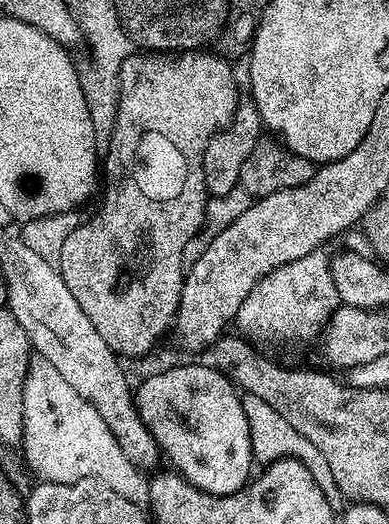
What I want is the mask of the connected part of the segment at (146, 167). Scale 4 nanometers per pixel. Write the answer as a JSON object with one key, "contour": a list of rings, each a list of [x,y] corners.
{"contour":[[[134,51],[118,72],[118,108],[115,109],[110,129],[110,145],[104,150],[104,177],[106,194],[102,197],[102,210],[95,217],[87,216],[81,225],[64,239],[64,247],[60,251],[56,268],[61,273],[64,283],[68,283],[68,291],[80,303],[84,315],[92,319],[92,327],[100,331],[100,339],[108,343],[108,347],[119,358],[142,357],[168,330],[173,326],[174,318],[178,316],[178,304],[182,294],[184,280],[183,249],[198,236],[198,228],[206,221],[208,194],[204,183],[204,151],[211,139],[221,129],[230,126],[230,121],[238,109],[240,94],[238,81],[234,78],[235,66],[217,52],[210,51]]]}

